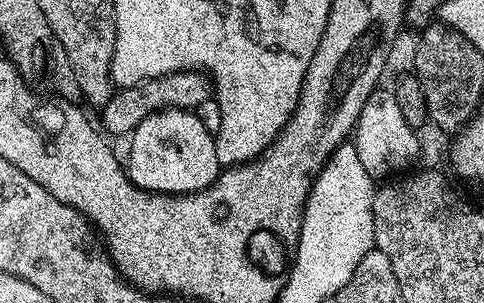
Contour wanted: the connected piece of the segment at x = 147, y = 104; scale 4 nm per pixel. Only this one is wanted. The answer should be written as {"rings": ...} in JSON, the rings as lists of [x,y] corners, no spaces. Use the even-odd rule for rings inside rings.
{"rings":[[[176,71],[160,75],[154,79],[139,82],[133,87],[114,90],[113,98],[103,108],[106,127],[104,130],[110,136],[128,136],[144,119],[155,113],[160,111],[193,111],[209,98],[211,98],[211,83],[200,71]]]}

